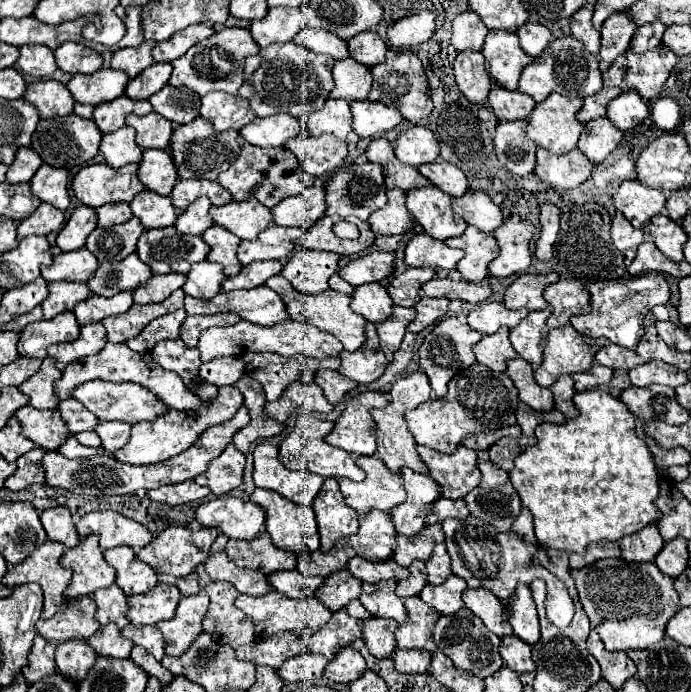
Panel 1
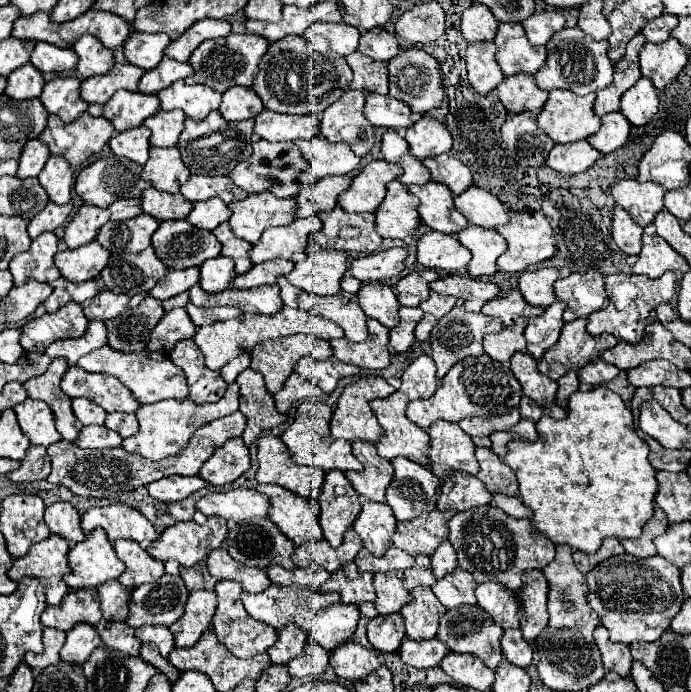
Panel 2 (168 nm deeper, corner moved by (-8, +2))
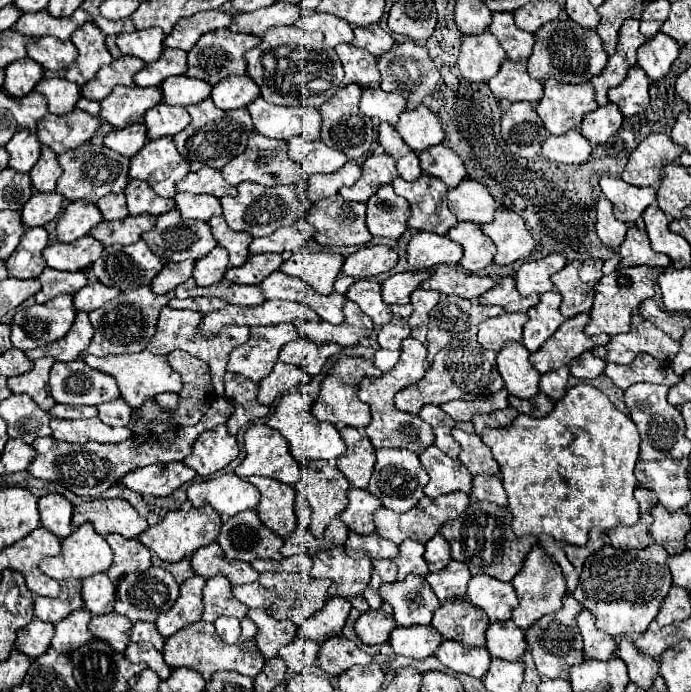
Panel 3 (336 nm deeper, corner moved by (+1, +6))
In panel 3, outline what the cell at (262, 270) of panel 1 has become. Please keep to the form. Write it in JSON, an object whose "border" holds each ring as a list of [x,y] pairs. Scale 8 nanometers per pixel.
{"border":[[[272,252],[256,254],[256,256],[250,256],[244,266],[238,266],[238,268],[230,266],[224,278],[234,284],[260,284],[266,276],[270,276],[270,272],[276,272],[280,264],[282,264],[280,254],[272,254]]]}

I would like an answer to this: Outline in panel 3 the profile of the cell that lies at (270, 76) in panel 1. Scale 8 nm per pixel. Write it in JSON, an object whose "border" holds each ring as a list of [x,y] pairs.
{"border":[[[282,26],[268,30],[260,38],[260,44],[246,52],[246,64],[248,76],[258,82],[266,102],[320,108],[340,88],[344,70],[334,48],[324,46],[322,32],[304,32],[298,26]]]}

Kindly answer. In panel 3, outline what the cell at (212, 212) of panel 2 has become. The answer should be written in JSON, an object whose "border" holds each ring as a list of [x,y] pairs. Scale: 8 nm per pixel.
{"border":[[[178,192],[174,200],[182,218],[198,218],[208,222],[214,216],[222,216],[222,206],[216,196],[210,196],[210,194],[196,196],[188,192]]]}

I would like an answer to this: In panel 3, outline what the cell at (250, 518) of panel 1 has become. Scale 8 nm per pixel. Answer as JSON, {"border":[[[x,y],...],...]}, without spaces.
{"border":[[[222,474],[212,480],[192,482],[186,490],[188,500],[200,508],[204,504],[214,506],[220,516],[230,518],[238,512],[256,508],[260,494],[250,482],[240,480],[236,474]]]}

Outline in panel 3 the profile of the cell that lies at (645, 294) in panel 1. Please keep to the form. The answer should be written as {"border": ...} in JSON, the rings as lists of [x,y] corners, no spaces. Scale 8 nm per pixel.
{"border":[[[634,266],[634,268],[620,268],[608,276],[602,276],[600,282],[596,284],[596,298],[594,298],[594,306],[590,310],[590,324],[586,326],[586,334],[594,336],[594,334],[620,334],[630,330],[630,316],[632,312],[646,300],[654,296],[654,284],[656,278],[660,276],[662,268],[650,268],[650,266]]]}

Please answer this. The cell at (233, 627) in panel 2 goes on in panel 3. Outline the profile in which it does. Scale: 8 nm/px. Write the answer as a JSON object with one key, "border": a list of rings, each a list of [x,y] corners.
{"border":[[[218,574],[210,578],[204,586],[204,622],[214,622],[218,616],[234,616],[242,620],[248,612],[248,606],[238,602],[232,594],[232,584],[226,576]]]}

